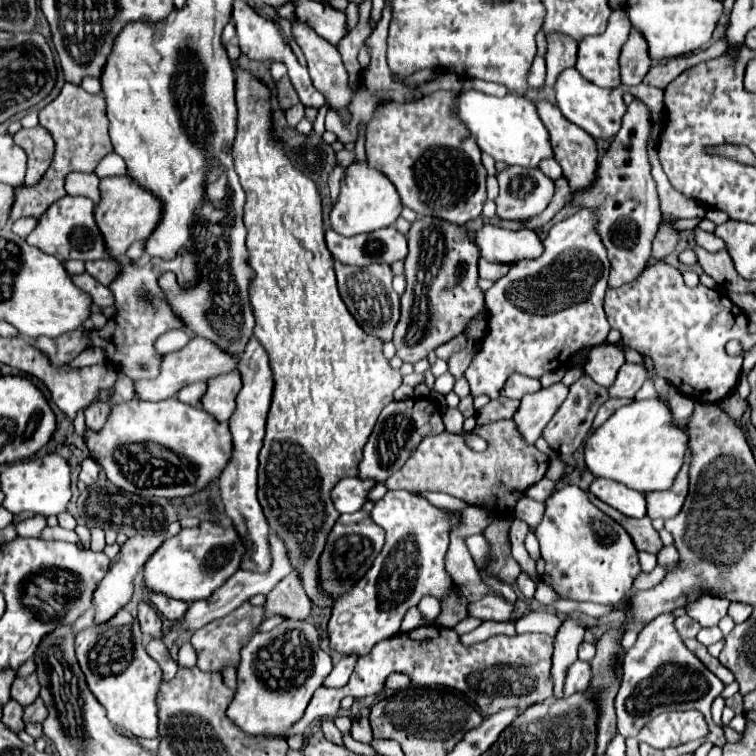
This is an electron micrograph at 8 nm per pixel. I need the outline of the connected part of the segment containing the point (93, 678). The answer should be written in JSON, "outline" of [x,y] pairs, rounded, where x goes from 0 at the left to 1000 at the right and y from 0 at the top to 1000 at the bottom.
{"outline":[[[161,804],[146,820],[108,833],[101,841],[101,870],[119,915],[140,937],[148,958],[185,976],[209,976],[206,915],[214,886],[193,862],[183,820],[169,807]]]}

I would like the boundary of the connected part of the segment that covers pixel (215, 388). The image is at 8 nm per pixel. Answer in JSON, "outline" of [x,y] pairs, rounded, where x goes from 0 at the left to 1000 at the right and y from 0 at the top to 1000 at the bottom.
{"outline":[[[315,489],[288,495],[272,505],[272,521],[265,529],[267,542],[283,550],[286,558],[304,558],[312,542],[312,524],[320,513],[320,497]]]}

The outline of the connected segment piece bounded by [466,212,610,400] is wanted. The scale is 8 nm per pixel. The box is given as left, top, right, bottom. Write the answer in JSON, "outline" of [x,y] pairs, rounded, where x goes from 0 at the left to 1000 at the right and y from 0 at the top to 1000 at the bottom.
{"outline":[[[765,280],[738,296],[733,296],[722,312],[720,333],[704,344],[685,344],[675,352],[675,360],[664,365],[648,384],[643,384],[643,415],[646,439],[638,447],[635,463],[627,468],[624,481],[616,489],[616,503],[622,508],[624,524],[659,526],[661,513],[677,495],[693,495],[701,500],[714,500],[717,495],[749,484],[754,471],[770,458],[788,458],[802,450],[807,429],[802,423],[796,399],[804,381],[807,347],[802,341],[802,328],[788,310],[788,286],[780,280]]]}

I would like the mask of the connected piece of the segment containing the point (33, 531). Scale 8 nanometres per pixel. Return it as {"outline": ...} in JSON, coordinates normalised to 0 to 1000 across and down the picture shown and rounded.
{"outline":[[[40,683],[21,690],[21,704],[24,704],[24,709],[48,709],[50,712],[61,696],[63,693],[61,693],[58,683]]]}

